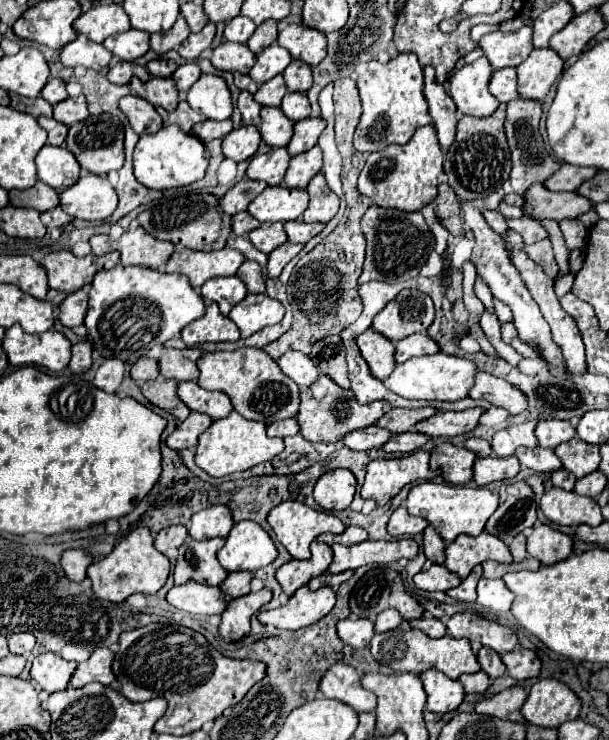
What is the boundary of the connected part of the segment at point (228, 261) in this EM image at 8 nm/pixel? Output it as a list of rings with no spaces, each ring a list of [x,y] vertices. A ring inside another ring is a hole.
[[[176,248],[168,258],[164,272],[184,274],[188,276],[192,288],[200,288],[210,278],[234,276],[242,262],[244,256],[232,248],[222,248],[212,252]]]

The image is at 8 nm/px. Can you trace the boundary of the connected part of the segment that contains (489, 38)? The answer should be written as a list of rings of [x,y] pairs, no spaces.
[[[522,26],[520,30],[508,34],[504,32],[486,34],[478,40],[476,46],[482,48],[484,56],[488,58],[494,70],[518,66],[532,52],[532,28]]]

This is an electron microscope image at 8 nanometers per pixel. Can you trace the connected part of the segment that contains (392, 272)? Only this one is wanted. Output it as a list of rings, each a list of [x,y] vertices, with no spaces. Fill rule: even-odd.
[[[370,206],[362,218],[362,232],[366,236],[366,262],[358,284],[370,280],[386,280],[400,276],[412,268],[420,268],[434,250],[434,234],[430,232],[420,212],[392,212],[390,208]]]

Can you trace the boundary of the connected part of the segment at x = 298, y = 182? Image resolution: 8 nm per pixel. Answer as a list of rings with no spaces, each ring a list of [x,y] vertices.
[[[314,146],[312,150],[294,156],[290,160],[288,172],[284,176],[284,184],[288,188],[306,188],[308,180],[312,180],[312,176],[316,176],[322,168],[322,156],[320,156],[320,148]]]

